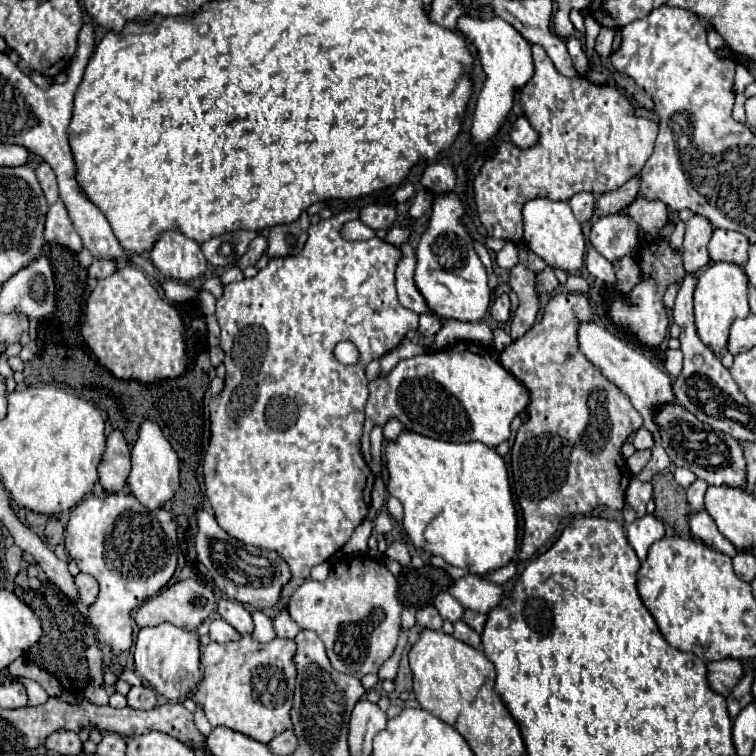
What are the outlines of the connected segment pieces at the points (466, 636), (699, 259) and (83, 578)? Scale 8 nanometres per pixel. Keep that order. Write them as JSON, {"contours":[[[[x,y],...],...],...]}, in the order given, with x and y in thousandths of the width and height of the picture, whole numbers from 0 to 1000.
{"contours":[[[[610,820],[602,823],[599,831],[602,831],[602,833],[599,833],[599,841],[602,841],[604,847],[610,847],[610,849],[626,854],[626,857],[636,857],[636,841],[634,841],[626,831],[620,831],[620,828],[612,825]]],[[[919,283],[917,288],[909,291],[906,320],[903,320],[903,347],[909,360],[925,360],[930,352],[935,352],[938,347],[935,323],[943,304],[946,304],[943,296],[933,286]]],[[[102,759],[99,762],[99,775],[102,775],[102,794],[104,794],[104,799],[115,802],[115,799],[126,796],[126,788],[131,783],[131,772],[126,772],[123,762]]]]}

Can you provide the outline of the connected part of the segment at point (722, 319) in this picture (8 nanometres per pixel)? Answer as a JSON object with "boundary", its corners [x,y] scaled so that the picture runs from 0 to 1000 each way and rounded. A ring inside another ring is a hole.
{"boundary":[[[943,347],[930,360],[925,360],[925,373],[919,381],[919,434],[933,458],[951,468],[962,458],[964,431],[970,423],[988,418],[988,365],[980,352],[964,347]]]}

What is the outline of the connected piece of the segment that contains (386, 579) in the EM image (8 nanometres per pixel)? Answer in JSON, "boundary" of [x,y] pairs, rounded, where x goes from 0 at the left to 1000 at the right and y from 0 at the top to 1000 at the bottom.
{"boundary":[[[485,733],[448,738],[430,770],[401,770],[380,804],[385,804],[385,817],[396,831],[419,836],[443,886],[475,897],[504,884],[520,865],[530,836],[533,802],[525,794],[525,767],[501,741]]]}

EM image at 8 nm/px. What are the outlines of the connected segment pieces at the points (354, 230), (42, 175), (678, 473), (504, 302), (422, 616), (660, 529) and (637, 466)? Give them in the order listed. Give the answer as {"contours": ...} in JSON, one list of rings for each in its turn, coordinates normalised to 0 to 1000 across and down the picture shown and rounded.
{"contours":[[[[471,290],[459,294],[452,300],[451,311],[455,316],[462,319],[487,317],[497,312],[497,306],[480,296],[478,291]]],[[[54,212],[52,220],[46,222],[46,233],[49,233],[49,238],[52,238],[54,249],[57,249],[57,257],[60,257],[62,267],[70,270],[73,265],[78,265],[78,254],[75,254],[75,233],[73,233],[70,222],[67,222],[60,212]]],[[[896,619],[896,622],[893,622],[893,635],[896,635],[903,646],[911,646],[911,643],[922,635],[922,630],[919,630],[914,622],[909,622],[909,619]]],[[[663,389],[663,392],[655,397],[655,402],[649,405],[649,415],[652,415],[655,426],[665,429],[665,426],[673,423],[673,413],[676,413],[676,397],[673,397],[671,389]]],[[[562,802],[557,804],[552,812],[552,825],[557,831],[567,831],[567,833],[583,833],[583,825],[586,825],[586,817],[581,815],[581,810],[573,804],[573,802]]],[[[856,680],[829,696],[829,712],[832,712],[832,720],[837,722],[837,728],[843,730],[845,741],[853,741],[861,720],[880,712],[880,696],[874,688]]],[[[843,595],[835,606],[829,606],[829,616],[832,616],[832,622],[837,627],[843,627],[843,624],[848,624],[853,619],[858,606],[861,606],[861,595]]]]}

